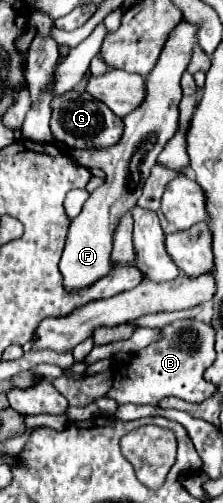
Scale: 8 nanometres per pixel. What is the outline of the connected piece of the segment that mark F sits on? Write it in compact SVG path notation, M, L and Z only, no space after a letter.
M182 19L176 29L166 37L164 49L152 69L146 77L146 95L144 101L136 107L136 111L128 113L124 121L124 133L120 141L108 149L74 149L70 155L74 155L74 161L78 163L90 163L88 167L98 167L106 173L104 187L98 187L90 199L86 201L82 213L72 221L66 249L62 253L60 271L64 275L66 289L82 289L90 283L98 281L110 271L110 251L112 251L112 231L128 209L132 209L142 193L144 181L148 179L148 173L152 165L156 163L158 153L164 149L164 145L174 137L178 131L178 103L182 99L180 89L180 77L186 71L192 49L198 41L198 25Z

